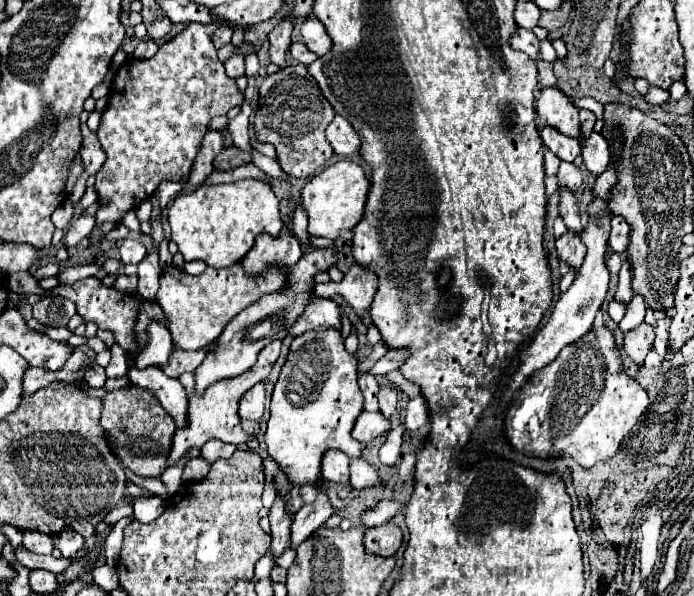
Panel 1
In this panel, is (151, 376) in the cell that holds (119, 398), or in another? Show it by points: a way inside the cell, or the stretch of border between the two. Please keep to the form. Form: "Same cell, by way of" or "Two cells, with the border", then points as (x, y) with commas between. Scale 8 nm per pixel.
Two cells, with the border (131, 384), (153, 393), (154, 397), (157, 397), (158, 401), (162, 404), (165, 412), (168, 412), (168, 415), (174, 418), (177, 428)

